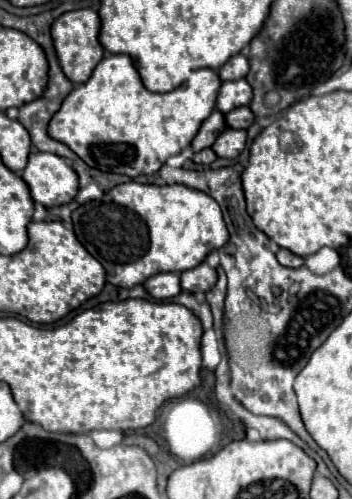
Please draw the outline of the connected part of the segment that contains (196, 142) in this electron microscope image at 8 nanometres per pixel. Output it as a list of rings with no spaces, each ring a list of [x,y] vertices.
[[[213,110],[213,114],[201,124],[197,136],[195,136],[193,142],[191,142],[193,152],[201,152],[203,148],[209,148],[209,146],[215,142],[215,138],[217,138],[225,128],[227,128],[227,126],[223,124],[223,114],[221,114],[219,110]]]

